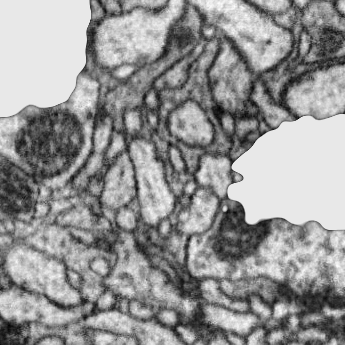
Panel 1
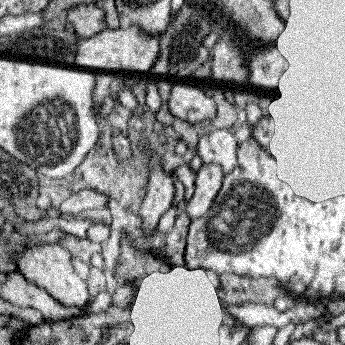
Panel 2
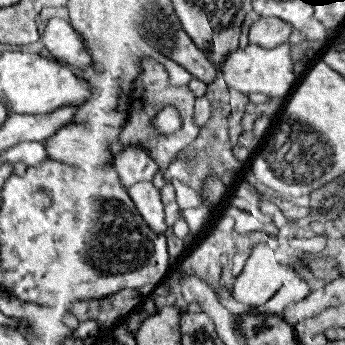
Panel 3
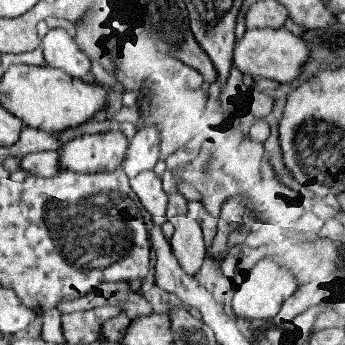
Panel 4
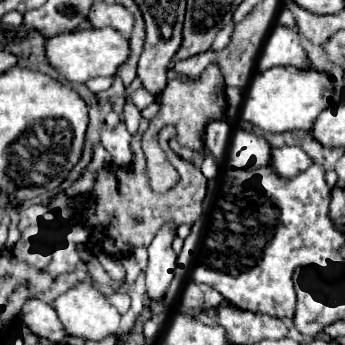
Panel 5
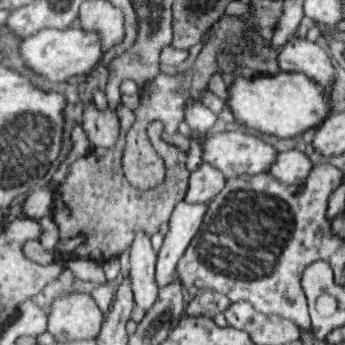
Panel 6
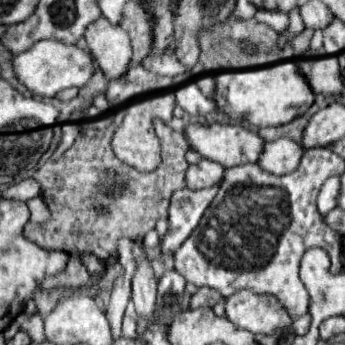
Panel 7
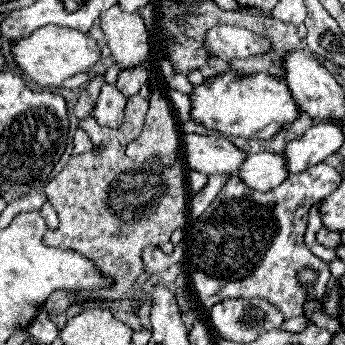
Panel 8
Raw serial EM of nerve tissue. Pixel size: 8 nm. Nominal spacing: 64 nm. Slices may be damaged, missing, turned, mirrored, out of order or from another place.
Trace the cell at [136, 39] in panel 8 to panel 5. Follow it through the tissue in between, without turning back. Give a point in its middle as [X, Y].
[103, 15]

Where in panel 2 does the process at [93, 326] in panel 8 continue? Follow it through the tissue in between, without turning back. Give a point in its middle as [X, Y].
[50, 266]

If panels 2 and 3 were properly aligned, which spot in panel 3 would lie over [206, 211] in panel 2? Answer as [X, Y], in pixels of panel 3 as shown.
[147, 231]

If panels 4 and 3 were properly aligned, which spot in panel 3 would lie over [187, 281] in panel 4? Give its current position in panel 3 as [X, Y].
[184, 274]

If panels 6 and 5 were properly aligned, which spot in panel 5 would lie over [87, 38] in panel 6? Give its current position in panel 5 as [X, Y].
[100, 43]

